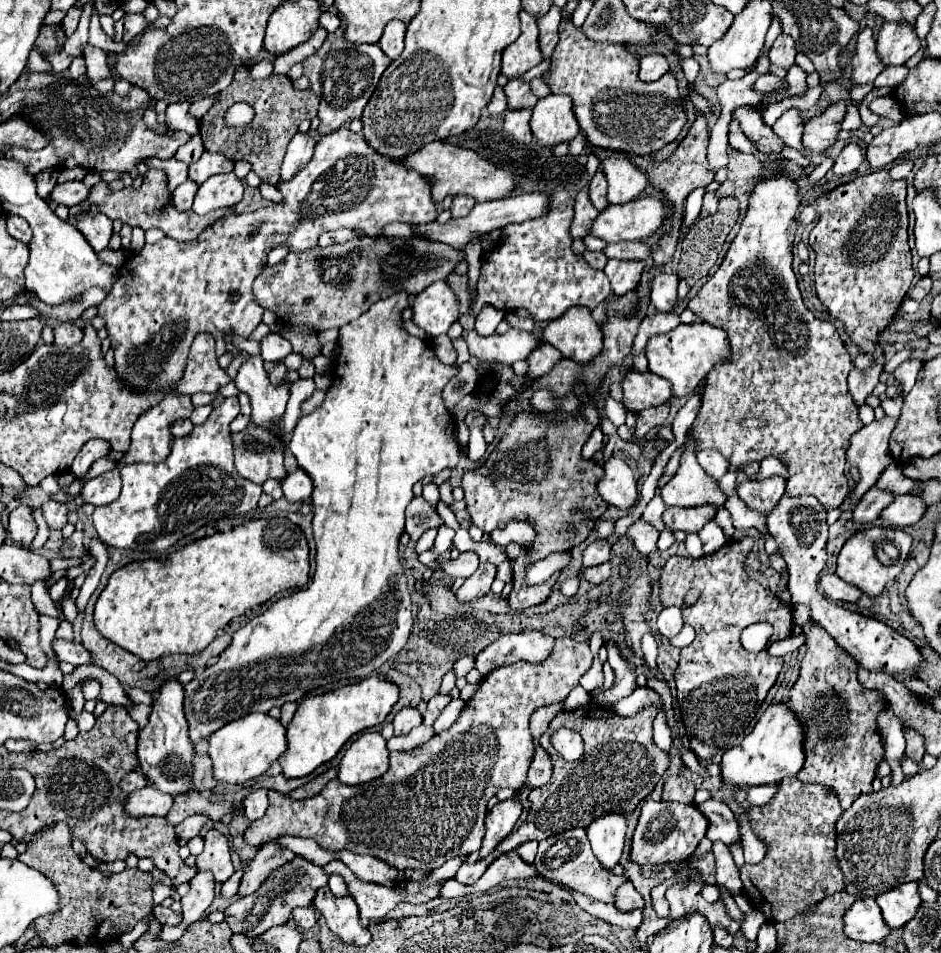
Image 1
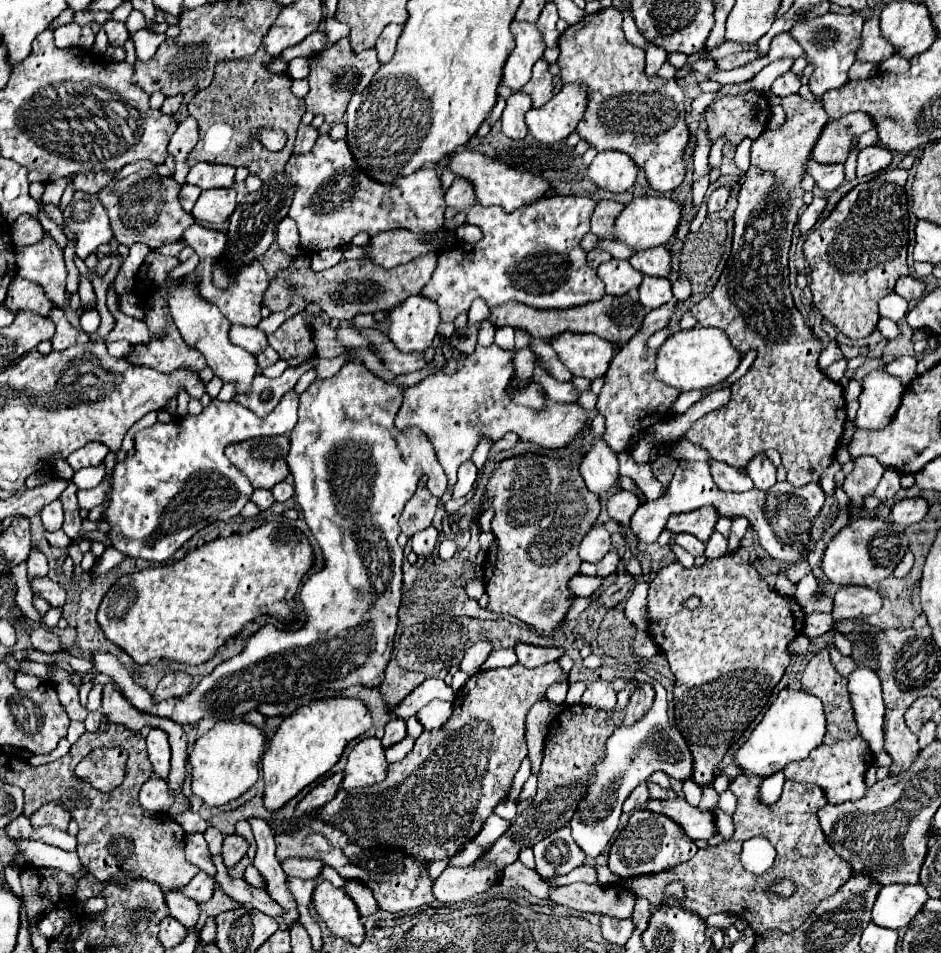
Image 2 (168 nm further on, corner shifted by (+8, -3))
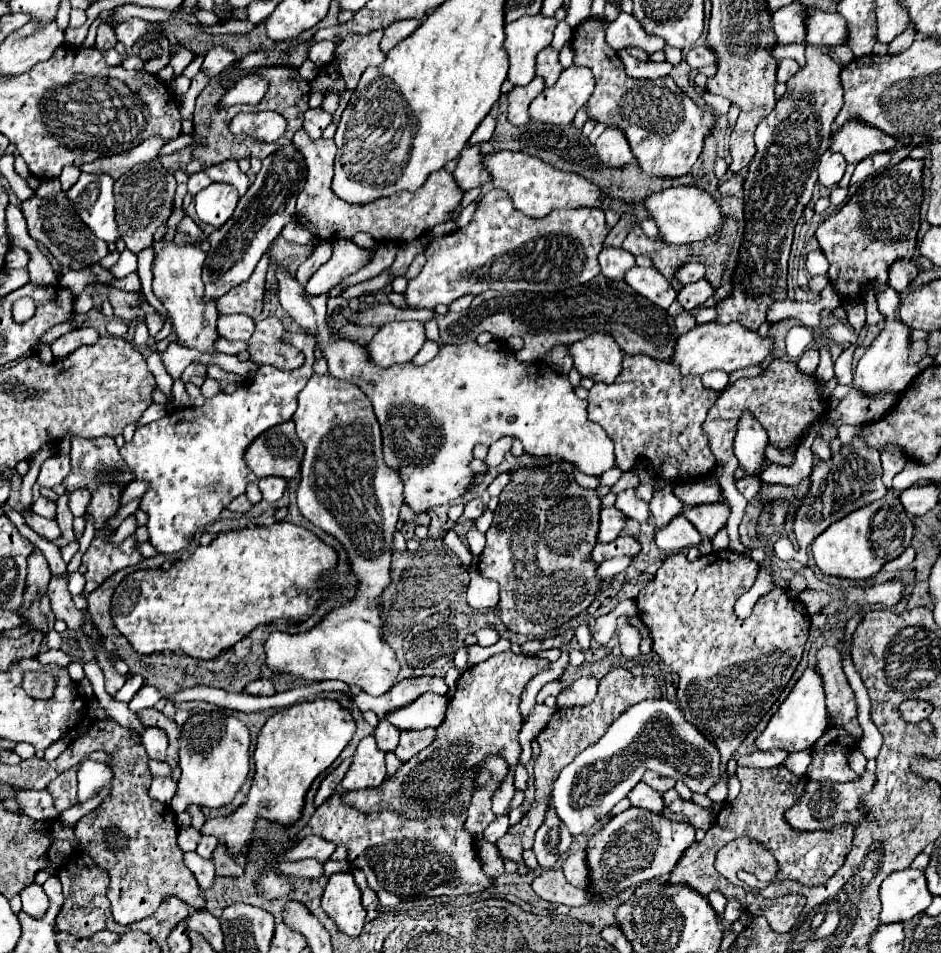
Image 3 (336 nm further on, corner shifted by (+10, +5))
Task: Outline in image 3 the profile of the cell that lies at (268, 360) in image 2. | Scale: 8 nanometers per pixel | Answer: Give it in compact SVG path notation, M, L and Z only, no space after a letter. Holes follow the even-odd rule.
M221 338L219 340L219 350L223 352L223 354L239 354L239 352L243 352L243 350L247 350L249 346L247 346L247 342L229 342L229 340L225 340L225 338Z

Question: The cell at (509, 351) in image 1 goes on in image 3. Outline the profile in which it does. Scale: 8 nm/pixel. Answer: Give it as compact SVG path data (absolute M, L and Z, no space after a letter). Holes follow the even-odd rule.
M279 270L277 280L279 280L281 306L303 330L307 330L315 338L317 346L325 354L325 360L329 362L329 372L335 378L357 384L373 402L373 410L383 432L385 462L387 466L399 470L405 484L403 492L405 502L415 512L449 504L461 494L465 494L473 476L473 472L467 468L467 464L473 460L471 456L473 446L477 444L491 446L501 436L517 436L523 442L527 454L563 458L575 464L583 474L599 476L615 466L615 452L611 438L605 434L605 430L599 424L587 418L587 400L575 396L573 386L565 374L559 374L546 364L543 364L543 368L549 368L549 372L546 369L539 372L535 364L519 366L515 356L509 350L505 350L499 342L489 342L481 346L475 340L469 340L467 344L441 346L439 354L423 366L413 366L407 362L389 368L379 368L371 360L365 344L339 336L337 330L327 326L327 300L329 300L327 294L309 296L305 286L299 284L295 278L291 278L285 270ZM433 424L437 426L441 436L433 436Z

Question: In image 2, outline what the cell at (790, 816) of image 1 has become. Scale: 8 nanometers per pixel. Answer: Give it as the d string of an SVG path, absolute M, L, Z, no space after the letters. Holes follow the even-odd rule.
M741 774L731 782L729 790L739 798L739 804L733 814L735 832L729 840L717 846L697 850L697 854L689 862L679 864L677 868L665 870L661 874L621 880L621 886L629 888L629 892L633 892L635 896L645 896L653 906L661 906L667 884L683 882L686 896L681 902L678 901L678 904L703 919L712 914L731 912L735 916L749 918L749 926L757 934L765 930L797 930L823 898L833 896L845 884L845 880L851 876L851 868L849 864L845 864L845 860L841 860L841 856L833 852L833 848L825 840L825 834L819 828L817 810L827 804L827 798L821 788L817 788L817 784L785 780L781 798L771 806L759 800L759 786L761 776ZM751 836L767 838L777 850L773 866L759 876L747 872L739 860L741 844ZM783 878L791 878L797 886L791 898L777 898L765 892L765 886L769 882Z

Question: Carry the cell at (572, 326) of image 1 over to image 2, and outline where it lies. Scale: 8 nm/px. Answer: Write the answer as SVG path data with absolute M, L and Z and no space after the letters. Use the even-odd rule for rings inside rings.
M565 332L553 338L551 346L573 376L583 376L587 380L603 378L613 358L613 344L597 334Z

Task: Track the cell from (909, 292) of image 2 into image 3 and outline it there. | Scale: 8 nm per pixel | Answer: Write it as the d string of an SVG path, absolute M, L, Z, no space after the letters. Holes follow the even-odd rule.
M899 260L891 266L891 272L889 272L889 286L895 288L897 292L905 292L911 282L919 276L919 270L913 262L909 260Z

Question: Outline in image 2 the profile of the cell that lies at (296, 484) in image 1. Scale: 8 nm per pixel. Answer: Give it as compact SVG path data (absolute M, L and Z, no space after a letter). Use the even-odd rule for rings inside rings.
M285 480L285 482L279 482L277 486L273 486L271 494L273 494L273 498L275 498L277 502L285 502L285 500L289 500L289 498L295 494L295 490L293 490L293 486Z

